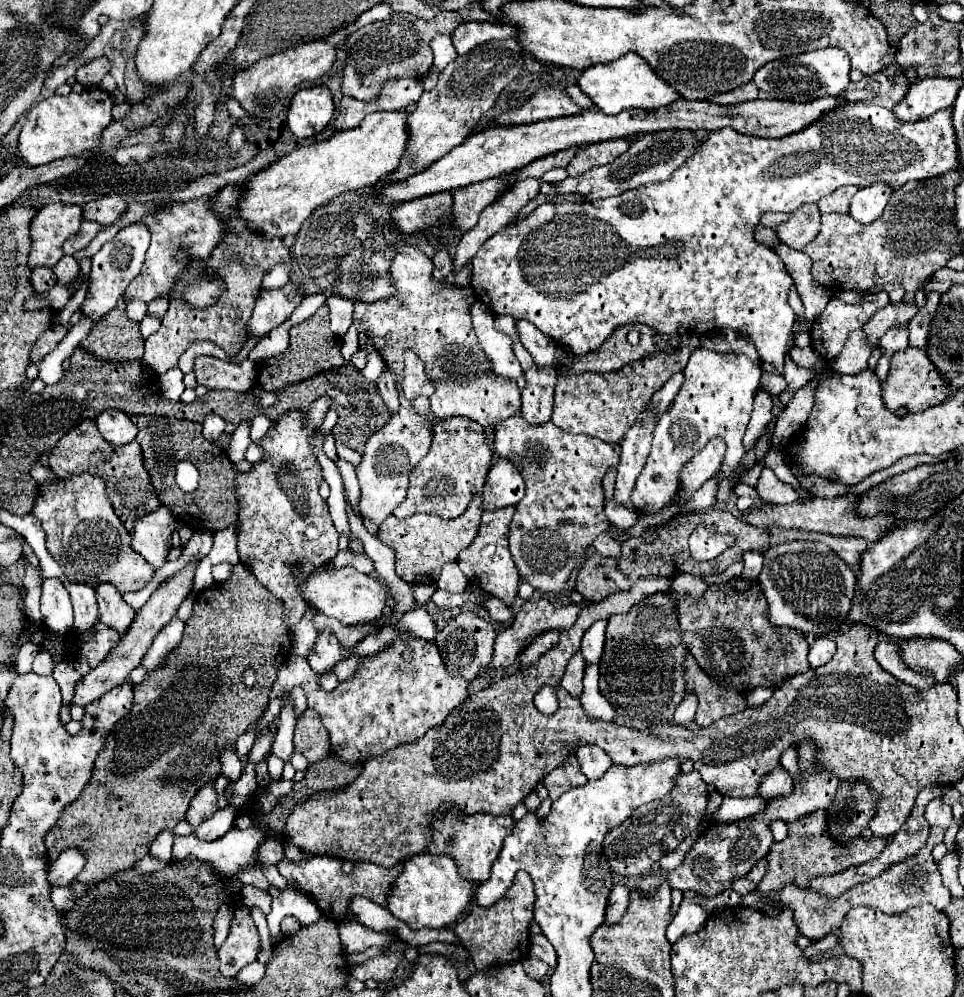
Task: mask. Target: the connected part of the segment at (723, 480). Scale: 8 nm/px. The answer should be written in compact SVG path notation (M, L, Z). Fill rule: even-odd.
M696 348L690 354L684 376L686 380L676 394L672 406L660 416L656 424L652 450L648 454L642 474L636 478L636 486L630 496L634 512L642 516L658 512L676 500L676 494L682 488L682 468L708 444L710 438L722 438L728 446L724 462L716 474L718 494L714 502L726 504L732 492L732 468L738 468L740 458L746 452L746 448L742 446L742 436L750 420L756 390L760 388L760 366L756 366L744 354L716 354L706 348Z

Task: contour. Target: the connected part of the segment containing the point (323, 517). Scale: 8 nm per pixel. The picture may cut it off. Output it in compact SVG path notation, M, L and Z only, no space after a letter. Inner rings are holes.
M322 396L310 404L308 414L298 410L282 414L258 442L264 458L236 478L240 564L284 602L284 622L288 628L294 628L302 620L306 606L304 598L300 598L300 586L296 586L294 574L288 570L288 562L300 562L304 570L310 570L322 566L338 552L338 532L328 514L326 500L318 494L322 470L310 447L310 438L328 410L330 398Z

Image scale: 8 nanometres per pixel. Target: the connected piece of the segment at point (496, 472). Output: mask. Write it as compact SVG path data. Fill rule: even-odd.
M498 460L492 464L488 472L488 480L484 484L484 510L500 510L508 506L516 506L524 498L524 478L516 470L512 462Z

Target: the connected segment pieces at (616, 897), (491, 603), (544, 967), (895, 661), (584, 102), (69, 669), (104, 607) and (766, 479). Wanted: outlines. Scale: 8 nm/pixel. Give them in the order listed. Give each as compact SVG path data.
M616 884L612 888L612 894L608 898L608 908L606 908L606 924L616 924L624 916L628 908L628 896L630 890L624 884Z
M489 596L488 598L484 598L483 605L485 607L484 610L492 619L496 619L500 622L513 622L514 617L512 617L511 608L504 604L500 599Z
M526 958L526 960L522 960L522 966L524 966L524 972L530 976L530 978L534 978L534 980L542 980L544 976L546 976L546 972L548 972L548 964L544 964L542 960L538 960L538 958Z
M880 642L876 648L876 660L888 674L892 674L900 682L910 684L918 690L928 690L932 684L936 684L934 676L922 676L922 674L910 670L908 666L904 666L894 642Z
M578 84L570 86L566 92L568 92L568 96L570 96L570 98L580 106L580 108L584 108L584 110L592 108L592 100L590 100L582 90L580 90L580 86L578 86Z
M72 660L58 662L52 676L54 676L54 680L58 682L58 686L62 690L62 704L64 706L70 706L70 702L72 702L72 690L76 688L76 682L80 682L82 676L74 670Z
M108 584L94 586L96 592L96 602L98 602L98 612L100 612L100 622L114 628L120 636L126 632L126 628L134 620L134 610L122 600L122 594Z
M770 468L762 470L762 476L756 484L756 490L758 490L760 498L764 498L772 504L792 504L792 502L802 502L804 500L792 486L780 482Z

